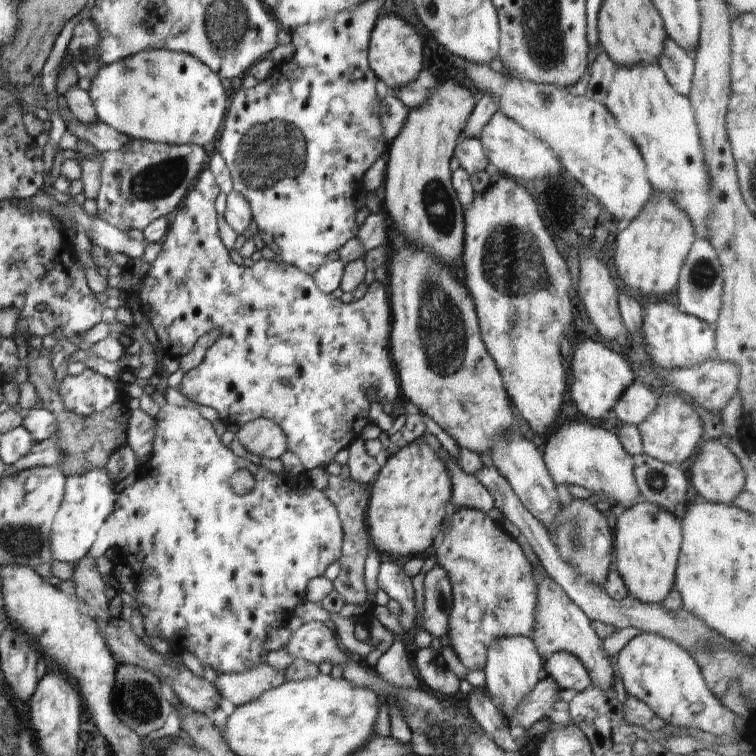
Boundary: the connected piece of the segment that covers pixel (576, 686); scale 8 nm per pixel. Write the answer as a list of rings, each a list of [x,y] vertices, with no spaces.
[[[556,651],[545,661],[547,676],[553,678],[561,689],[579,693],[592,685],[590,675],[573,654]]]

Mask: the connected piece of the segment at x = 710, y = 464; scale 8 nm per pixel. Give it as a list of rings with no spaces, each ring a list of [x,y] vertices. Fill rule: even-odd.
[[[722,438],[702,442],[700,453],[690,468],[691,486],[698,492],[698,498],[708,502],[730,505],[734,497],[744,488],[745,472],[735,454]]]

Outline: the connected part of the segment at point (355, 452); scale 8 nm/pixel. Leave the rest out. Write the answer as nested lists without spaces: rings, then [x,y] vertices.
[[[358,436],[348,446],[349,457],[347,460],[350,478],[353,481],[371,486],[380,472],[381,466],[373,456],[366,452],[362,436]]]

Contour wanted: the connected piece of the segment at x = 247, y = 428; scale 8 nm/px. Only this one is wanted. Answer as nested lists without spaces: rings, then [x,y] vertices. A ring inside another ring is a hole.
[[[257,418],[244,424],[239,425],[238,431],[235,433],[240,444],[253,455],[257,454],[260,457],[267,459],[279,459],[287,450],[287,438],[282,429],[273,420],[265,418]]]

